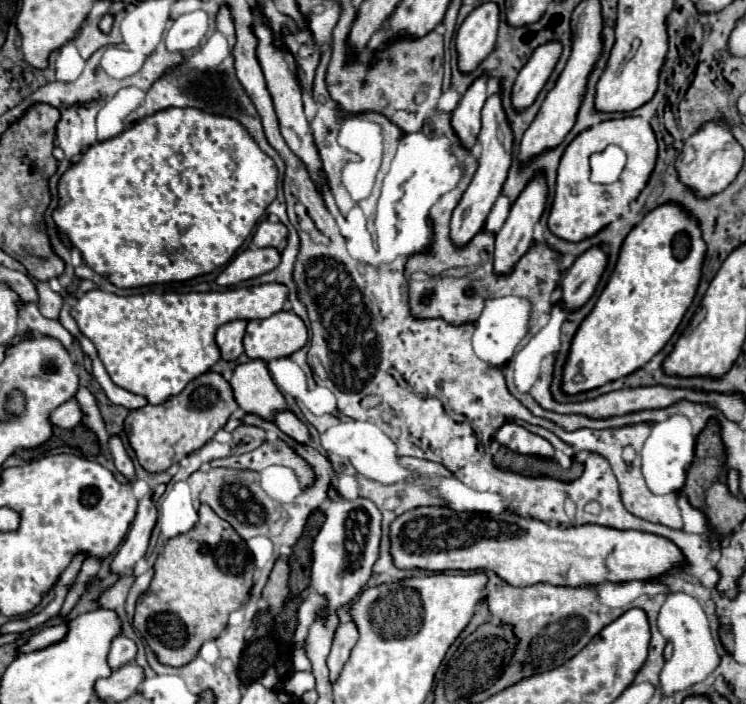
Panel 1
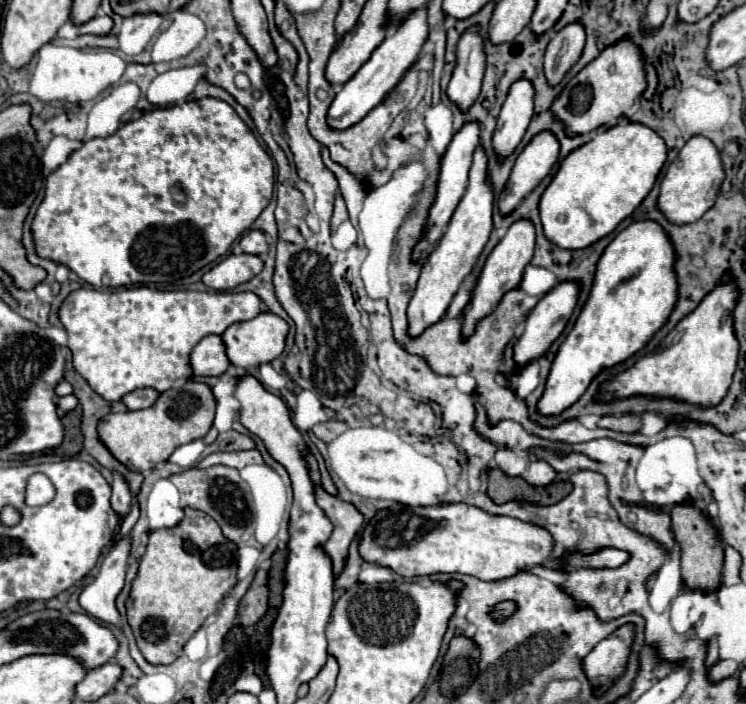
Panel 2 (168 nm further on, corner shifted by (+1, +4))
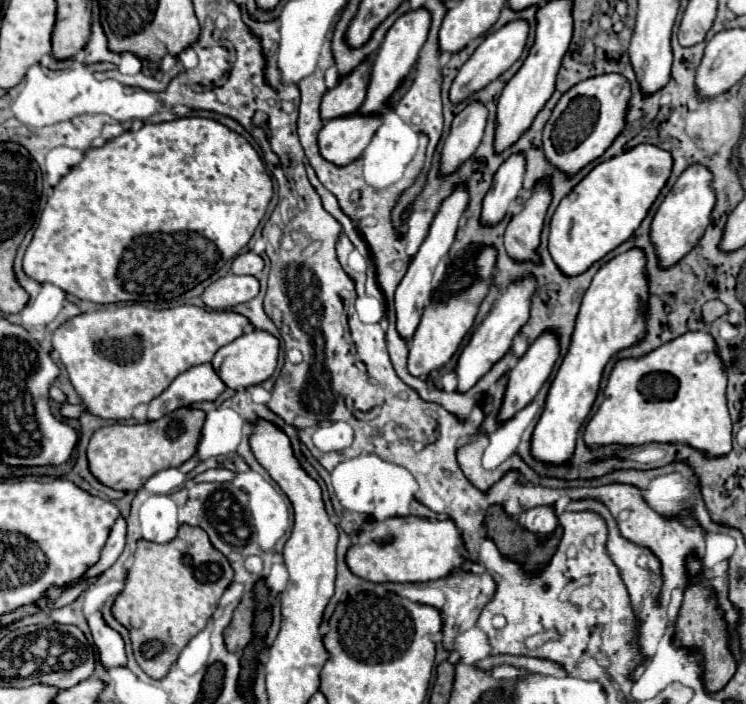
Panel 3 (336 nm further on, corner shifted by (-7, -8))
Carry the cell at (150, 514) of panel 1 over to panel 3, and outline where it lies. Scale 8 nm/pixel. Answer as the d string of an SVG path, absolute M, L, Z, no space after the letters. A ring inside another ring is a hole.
M96 612L94 616L88 618L88 626L90 626L92 640L94 640L94 646L98 652L98 662L108 670L124 666L126 654L124 654L122 636L104 624L100 612Z

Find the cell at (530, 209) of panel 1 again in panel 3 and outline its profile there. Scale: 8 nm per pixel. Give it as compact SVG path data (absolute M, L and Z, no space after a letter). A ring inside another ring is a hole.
M526 276L524 280L510 284L504 292L502 298L498 300L498 306L482 320L482 324L474 330L470 342L464 346L458 364L456 364L456 380L458 380L458 392L468 392L478 380L480 376L484 376L484 372L488 372L488 368L492 368L492 364L496 364L496 360L500 360L510 348L514 338L520 334L522 326L528 322L528 310L530 310L530 298L534 294L536 282L532 276Z

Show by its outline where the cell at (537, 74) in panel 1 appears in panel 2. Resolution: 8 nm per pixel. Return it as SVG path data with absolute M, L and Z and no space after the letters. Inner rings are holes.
M516 80L502 104L494 130L494 150L498 156L508 156L520 144L528 122L534 114L534 88L530 80Z

